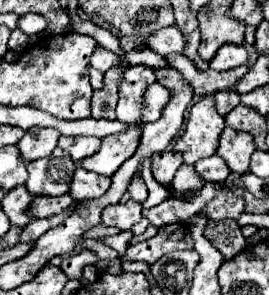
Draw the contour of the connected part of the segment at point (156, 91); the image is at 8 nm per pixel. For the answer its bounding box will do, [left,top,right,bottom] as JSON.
[143,82,171,122]

